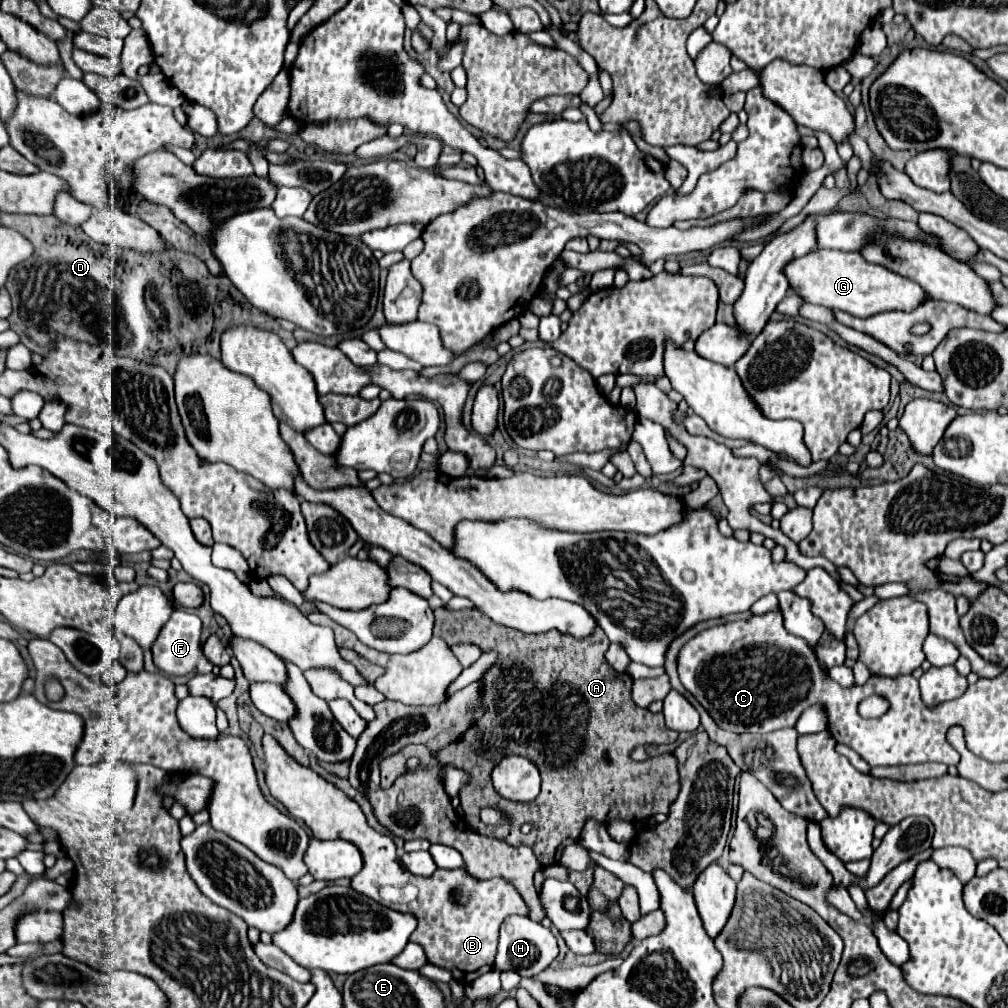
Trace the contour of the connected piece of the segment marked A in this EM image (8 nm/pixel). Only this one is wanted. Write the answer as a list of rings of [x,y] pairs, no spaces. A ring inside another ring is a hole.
[[[437,608],[437,610],[435,610],[435,628],[433,628],[435,632],[433,632],[433,636],[443,638],[447,644],[471,642],[471,644],[477,644],[481,650],[495,648],[495,650],[499,652],[499,662],[497,662],[497,664],[485,674],[485,678],[483,678],[483,708],[485,708],[483,718],[477,720],[477,722],[471,726],[471,730],[463,736],[463,740],[451,744],[449,748],[445,748],[443,752],[437,754],[437,758],[439,758],[443,764],[455,766],[455,768],[461,768],[461,770],[467,770],[467,772],[471,774],[471,782],[469,782],[467,786],[463,786],[461,792],[459,792],[461,806],[463,806],[463,812],[465,812],[465,822],[469,820],[467,826],[469,826],[471,830],[479,832],[479,834],[493,836],[493,828],[489,826],[489,828],[485,830],[485,824],[479,820],[479,808],[483,808],[483,806],[497,806],[497,808],[509,812],[511,818],[513,818],[511,824],[505,824],[505,842],[511,844],[511,846],[531,846],[533,852],[535,852],[535,856],[537,856],[537,860],[539,860],[541,864],[547,864],[547,866],[549,866],[549,864],[557,864],[557,862],[559,862],[561,850],[563,850],[565,846],[575,844],[575,842],[579,840],[581,830],[583,830],[583,824],[585,824],[587,820],[599,820],[599,822],[609,824],[611,820],[619,818],[619,820],[627,820],[627,822],[633,822],[633,824],[635,824],[635,822],[641,822],[641,820],[645,820],[645,818],[651,818],[653,814],[669,814],[669,808],[671,808],[671,804],[675,802],[675,798],[679,796],[679,790],[681,790],[676,757],[672,753],[665,753],[650,757],[646,759],[645,762],[633,762],[633,760],[629,758],[629,752],[631,752],[635,746],[641,744],[641,736],[647,736],[647,734],[677,734],[677,732],[675,732],[675,730],[669,730],[669,728],[665,726],[665,720],[663,720],[663,714],[661,714],[661,712],[659,712],[659,714],[651,714],[649,710],[639,708],[639,706],[633,702],[633,698],[631,698],[631,686],[633,686],[631,676],[629,676],[629,674],[619,674],[619,672],[615,672],[615,670],[607,664],[607,660],[605,660],[605,652],[607,652],[607,648],[609,648],[609,640],[607,640],[607,636],[605,636],[605,632],[603,632],[601,628],[595,628],[595,632],[591,632],[591,636],[585,636],[583,640],[575,640],[575,636],[563,636],[563,632],[555,632],[555,630],[545,632],[545,634],[523,634],[523,632],[519,632],[519,630],[505,628],[505,626],[493,630],[493,626],[499,626],[499,624],[493,624],[489,616],[483,616],[483,612],[479,612],[479,608],[471,608],[471,610],[447,610],[447,608]],[[505,754],[507,754],[507,756],[511,756],[511,754],[525,756],[527,760],[531,760],[531,762],[539,768],[541,780],[543,780],[543,782],[541,782],[541,794],[539,794],[539,798],[535,798],[533,802],[527,802],[527,804],[519,804],[519,802],[505,800],[503,796],[499,796],[499,794],[495,792],[493,784],[491,784],[491,770],[495,768],[495,764],[497,764],[501,758],[505,758]],[[525,822],[533,824],[533,830],[531,830],[529,834],[521,834],[521,832],[519,832],[519,826],[525,824]]]

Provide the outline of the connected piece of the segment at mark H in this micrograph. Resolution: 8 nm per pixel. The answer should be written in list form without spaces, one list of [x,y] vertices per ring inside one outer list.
[[[507,916],[507,920],[501,924],[499,932],[499,946],[495,956],[495,968],[497,970],[515,970],[517,974],[529,978],[545,970],[559,954],[557,940],[553,932],[539,922],[529,920],[527,916]]]

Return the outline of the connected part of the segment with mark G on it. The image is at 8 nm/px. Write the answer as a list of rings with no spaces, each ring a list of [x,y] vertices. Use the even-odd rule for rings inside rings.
[[[813,250],[807,256],[791,260],[785,268],[785,276],[795,294],[803,296],[811,304],[829,306],[835,310],[849,312],[857,318],[869,318],[881,312],[911,312],[923,300],[929,300],[923,288],[879,264],[861,260],[859,252],[839,250]]]

